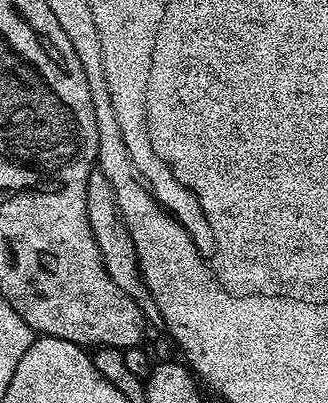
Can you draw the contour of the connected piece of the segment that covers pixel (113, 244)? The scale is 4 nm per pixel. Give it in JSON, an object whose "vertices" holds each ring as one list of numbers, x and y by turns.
{"vertices":[[96,169,88,177,84,205,88,205,88,225,92,225,92,237,96,241,96,249,100,249,100,261,104,261,104,269,108,277,112,277,112,281,116,281,116,285,120,285,120,289,124,289,124,293,128,293,128,297,136,301,140,313,146,316,151,324,161,324,160,309,152,293,148,293,148,285,140,273,136,245,132,245,132,233,128,233,124,225,122,214,118,212,116,205,116,193,112,193,112,185,108,182,108,177,104,177,102,171]]}

